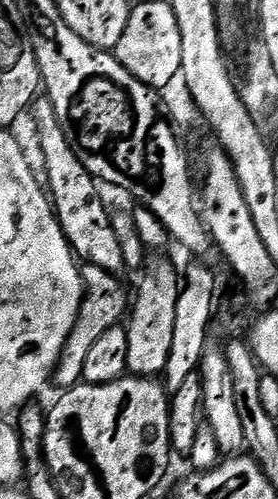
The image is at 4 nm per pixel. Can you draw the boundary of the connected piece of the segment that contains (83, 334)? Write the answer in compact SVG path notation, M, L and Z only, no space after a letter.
M86 263L81 266L80 274L84 280L84 302L80 308L78 319L74 323L74 331L64 344L60 362L56 364L54 374L55 384L60 384L61 390L72 388L81 384L82 367L86 364L88 352L91 351L96 340L112 326L123 322L130 309L130 295L119 282L120 279L113 273L106 272L104 268Z

